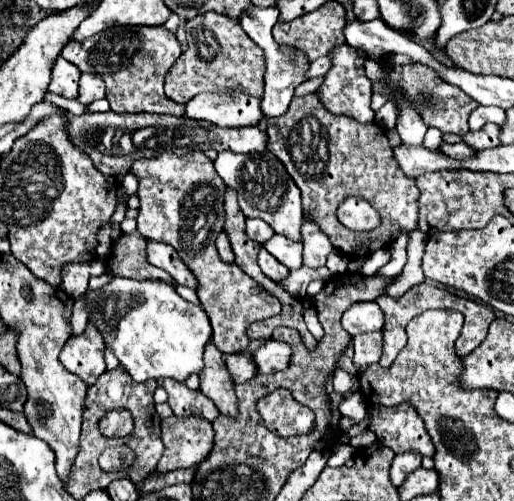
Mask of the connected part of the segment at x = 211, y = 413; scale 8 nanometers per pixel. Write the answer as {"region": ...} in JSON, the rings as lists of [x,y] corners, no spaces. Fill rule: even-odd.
{"region":[[[165,379],[165,381],[161,381],[161,387],[167,391],[167,395],[169,395],[167,403],[175,415],[181,415],[181,417],[199,415],[199,417],[213,421],[219,413],[219,409],[215,407],[215,403],[209,397],[205,397],[201,391],[189,389],[185,383]]]}

